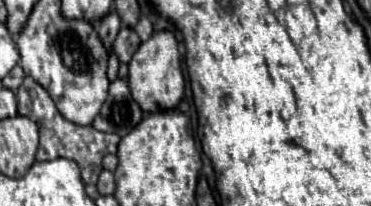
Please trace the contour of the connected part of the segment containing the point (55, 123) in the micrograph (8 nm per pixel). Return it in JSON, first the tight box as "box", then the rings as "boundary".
{"box":[16,76,120,184],"boundary":[[[26,76],[24,84],[18,88],[16,96],[18,96],[18,114],[34,118],[34,122],[40,128],[40,148],[36,152],[36,158],[38,160],[54,160],[60,156],[72,158],[74,162],[78,162],[78,166],[82,170],[82,182],[84,184],[96,184],[98,176],[102,172],[102,158],[108,152],[116,152],[120,136],[98,132],[94,126],[78,126],[78,124],[66,120],[58,112],[50,94],[38,82],[34,82],[30,76]]]}

